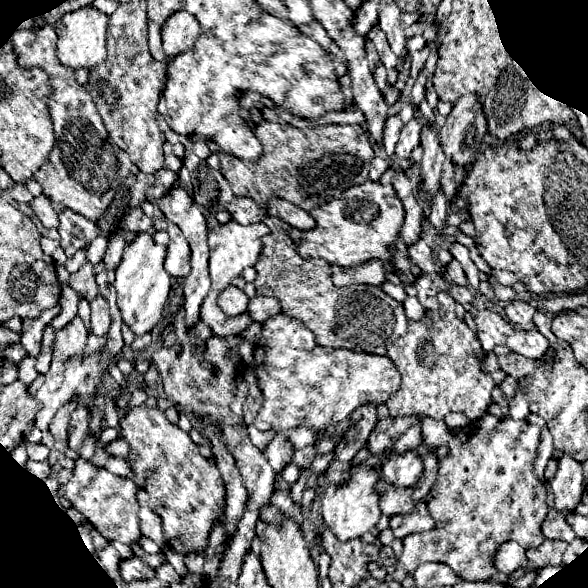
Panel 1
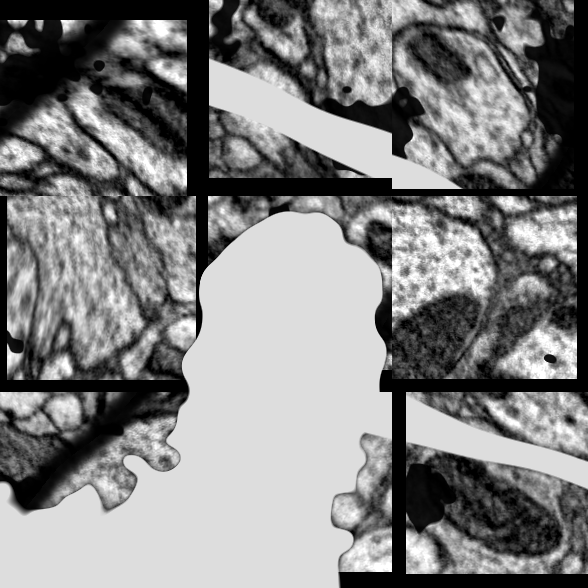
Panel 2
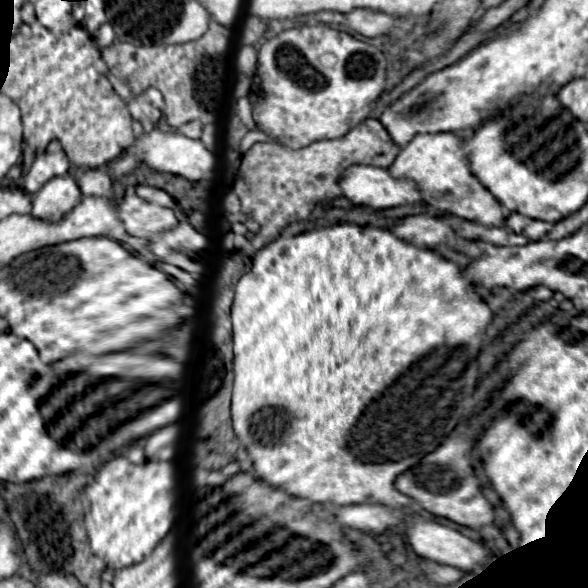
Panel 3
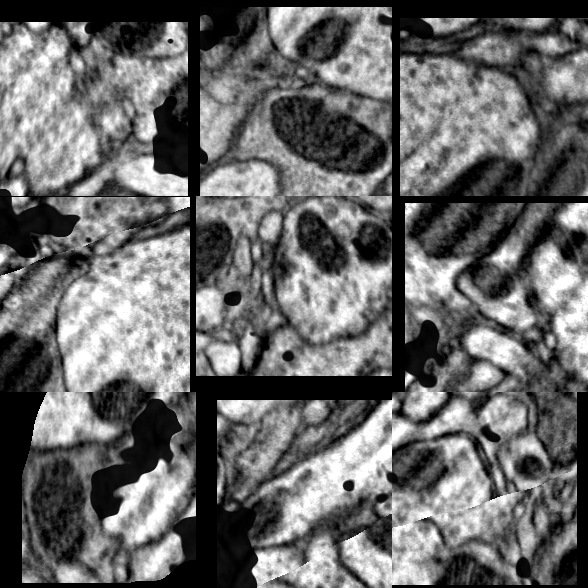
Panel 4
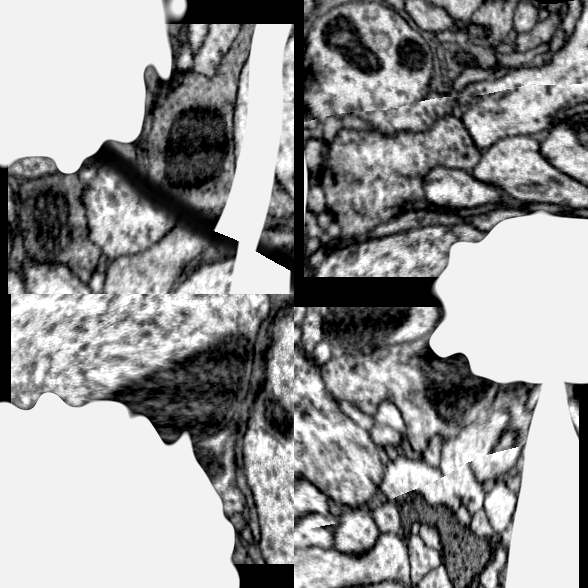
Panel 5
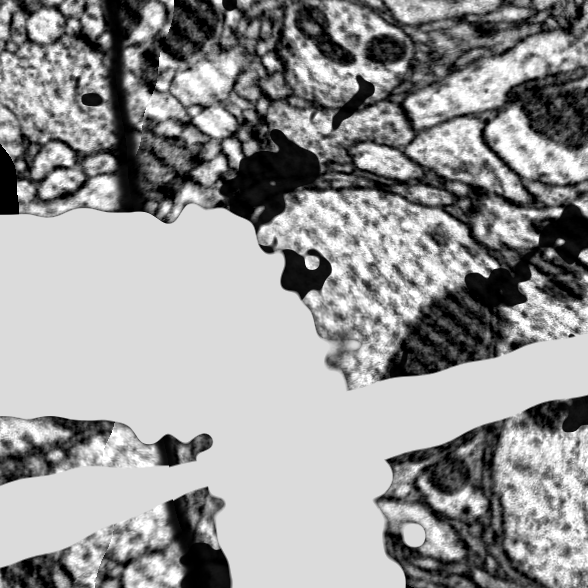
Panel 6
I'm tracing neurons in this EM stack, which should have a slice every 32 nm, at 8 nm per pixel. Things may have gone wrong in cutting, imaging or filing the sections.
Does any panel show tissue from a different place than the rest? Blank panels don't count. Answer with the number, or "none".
1

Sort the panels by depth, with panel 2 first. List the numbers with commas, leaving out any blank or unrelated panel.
2, 4, 3, 5, 6

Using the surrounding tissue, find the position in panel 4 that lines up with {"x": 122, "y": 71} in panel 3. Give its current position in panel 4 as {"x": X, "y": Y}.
{"x": 99, "y": 75}

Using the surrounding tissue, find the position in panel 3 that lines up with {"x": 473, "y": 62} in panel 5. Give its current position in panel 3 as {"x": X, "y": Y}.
{"x": 434, "y": 51}

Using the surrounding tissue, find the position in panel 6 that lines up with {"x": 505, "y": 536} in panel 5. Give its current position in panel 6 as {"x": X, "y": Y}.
{"x": 228, "y": 143}

